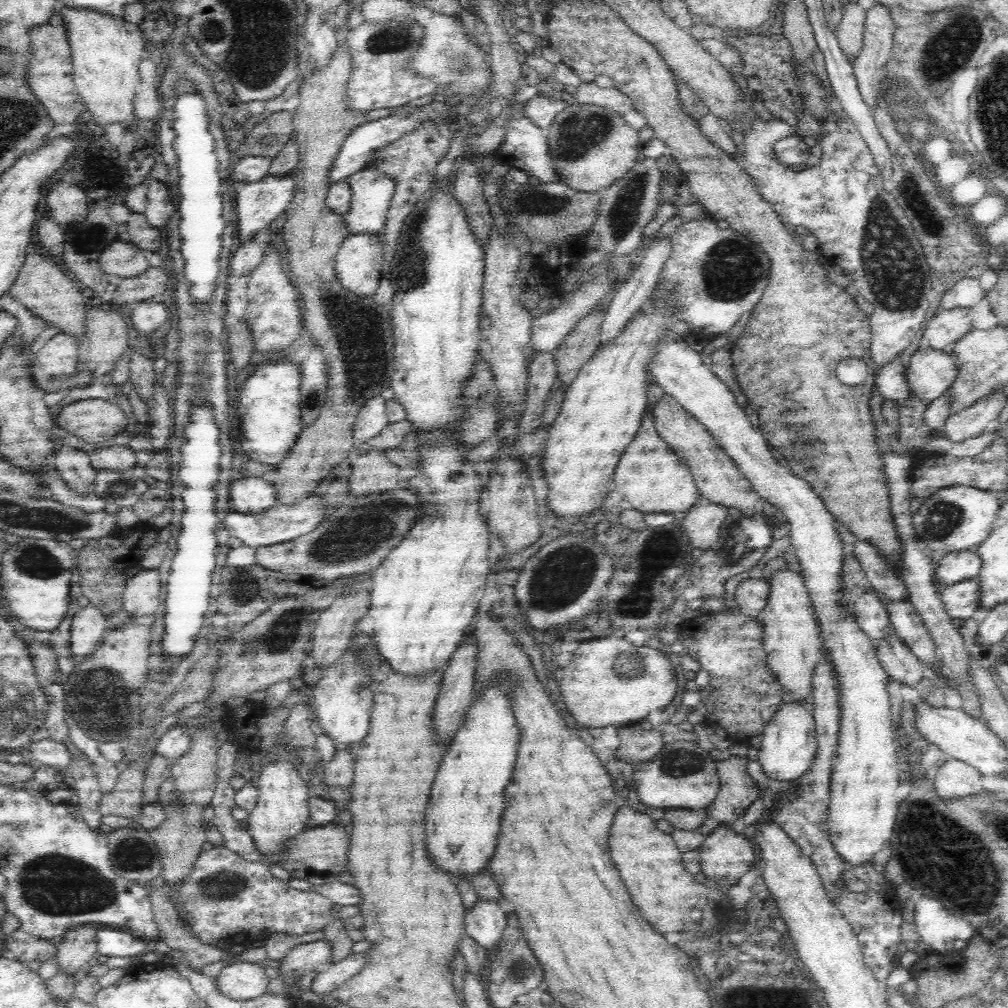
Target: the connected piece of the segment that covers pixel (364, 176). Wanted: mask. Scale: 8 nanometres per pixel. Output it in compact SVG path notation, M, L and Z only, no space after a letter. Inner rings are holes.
M364 168L351 174L347 178L351 190L351 201L349 209L343 215L343 221L350 235L363 232L364 234L381 234L385 227L387 212L390 206L391 196L394 194L395 182L391 176L380 174L372 168Z

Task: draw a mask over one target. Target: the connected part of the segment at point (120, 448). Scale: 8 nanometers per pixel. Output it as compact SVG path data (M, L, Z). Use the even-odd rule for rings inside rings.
M112 445L96 449L88 456L90 464L96 471L124 472L136 466L136 454L124 445Z

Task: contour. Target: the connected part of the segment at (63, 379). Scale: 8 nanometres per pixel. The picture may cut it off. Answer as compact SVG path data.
M60 333L50 339L38 352L32 353L31 376L45 394L60 392L66 388L84 388L92 381L93 376L90 371L78 370L78 350L79 341L74 336Z

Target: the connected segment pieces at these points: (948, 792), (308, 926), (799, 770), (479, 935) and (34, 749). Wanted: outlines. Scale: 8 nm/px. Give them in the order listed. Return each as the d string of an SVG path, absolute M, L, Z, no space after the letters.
M947 759L932 780L936 794L944 800L979 794L983 775L960 760Z
M225 847L200 852L192 870L193 872L182 880L180 888L171 890L164 886L164 895L174 905L174 908L186 917L189 928L204 945L221 941L246 946L261 939L265 940L270 934L300 936L308 932L320 932L332 918L330 911L333 904L328 899L313 891L294 890L288 882L280 881L272 876L268 865L243 860Z
M784 700L775 711L775 716L763 728L758 762L767 777L794 782L809 771L816 749L817 736L811 703Z
M478 898L476 906L465 912L464 922L465 934L488 954L488 958L492 958L507 925L507 913L502 910L498 900Z
M42 739L31 742L26 748L30 752L23 752L23 755L38 760L41 766L50 766L57 770L65 770L70 764L70 751L65 744L52 739Z

